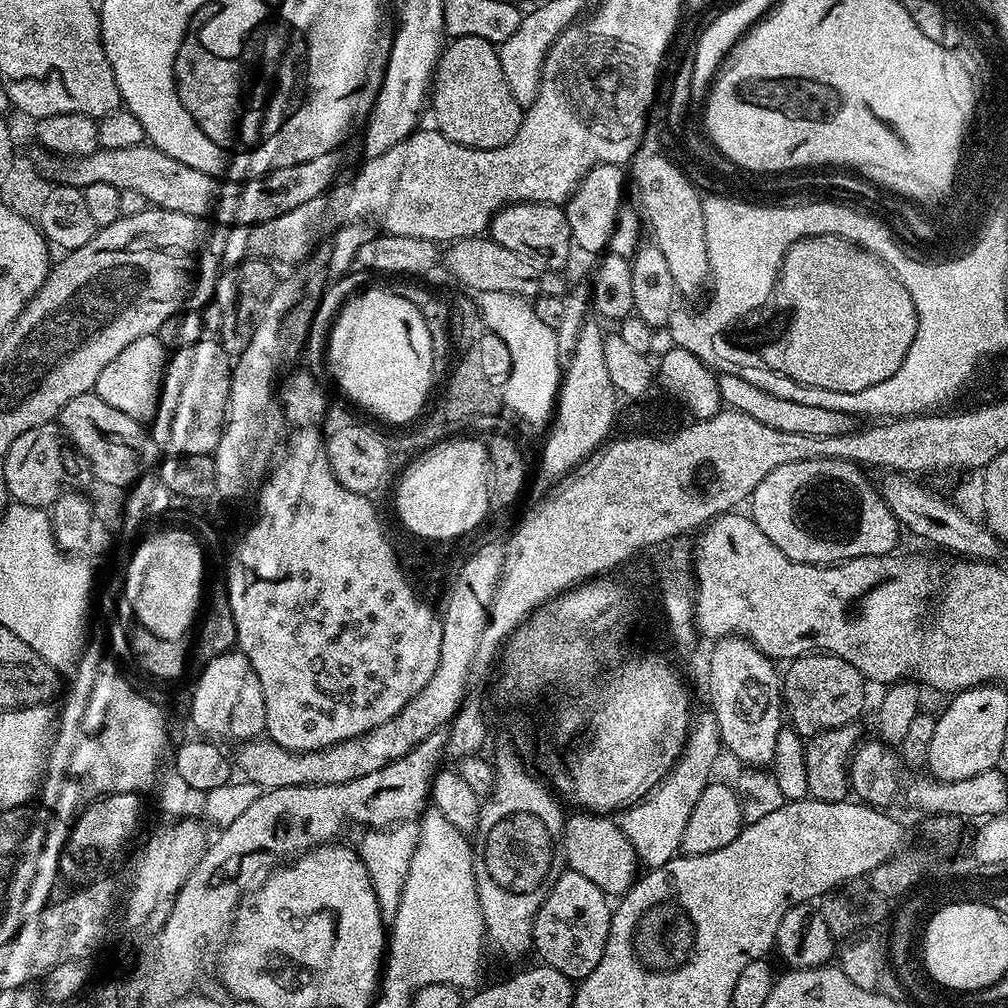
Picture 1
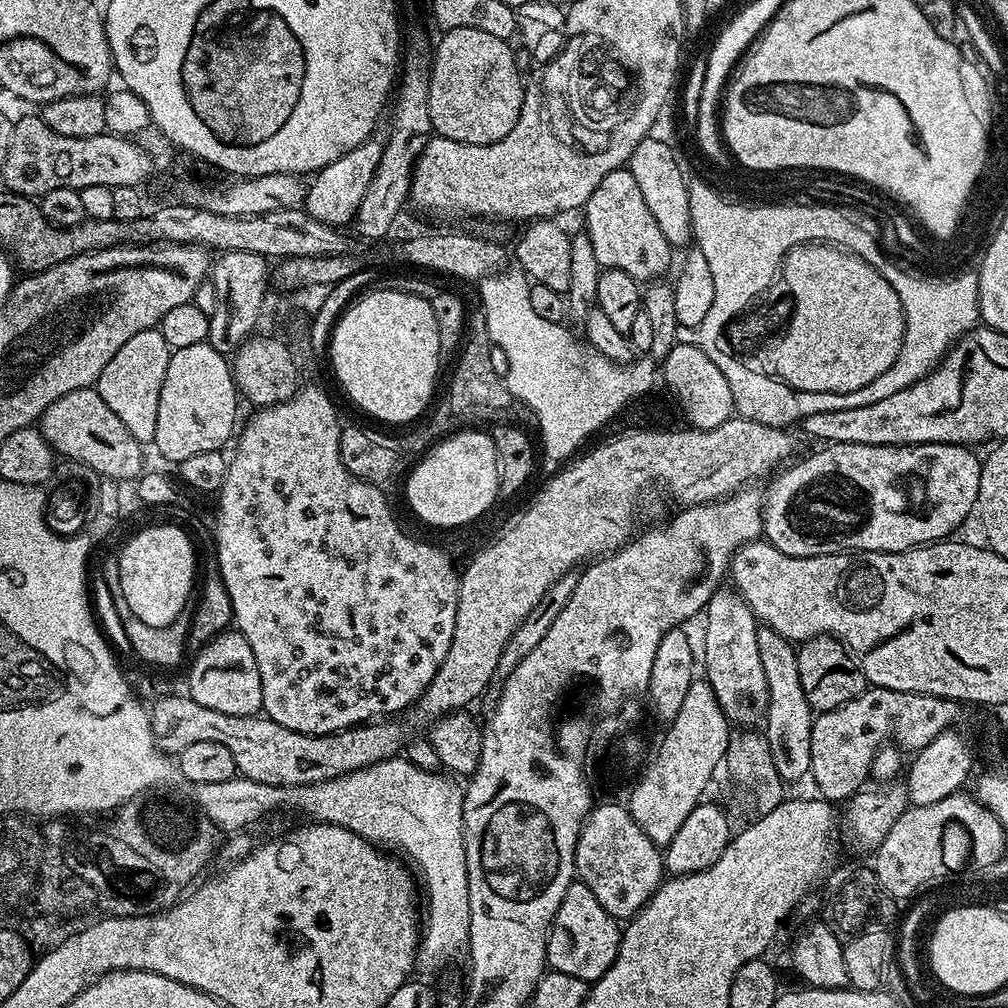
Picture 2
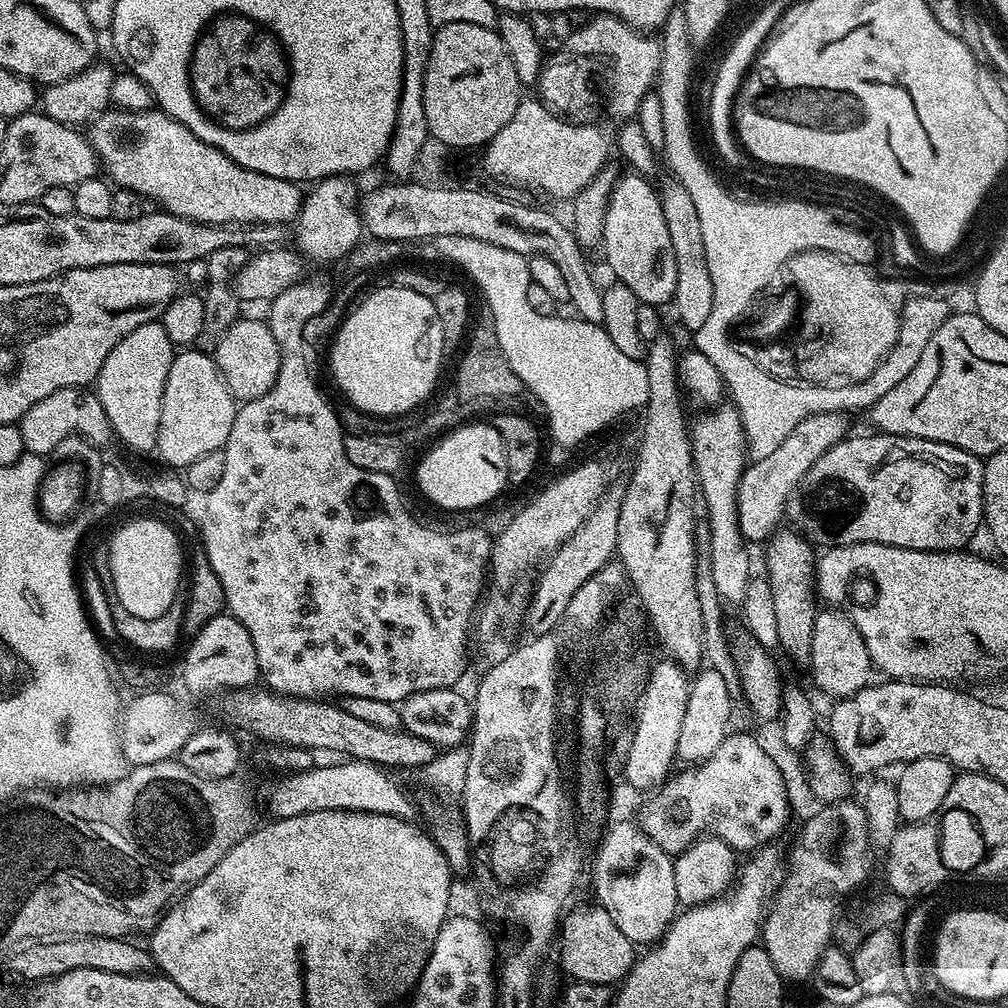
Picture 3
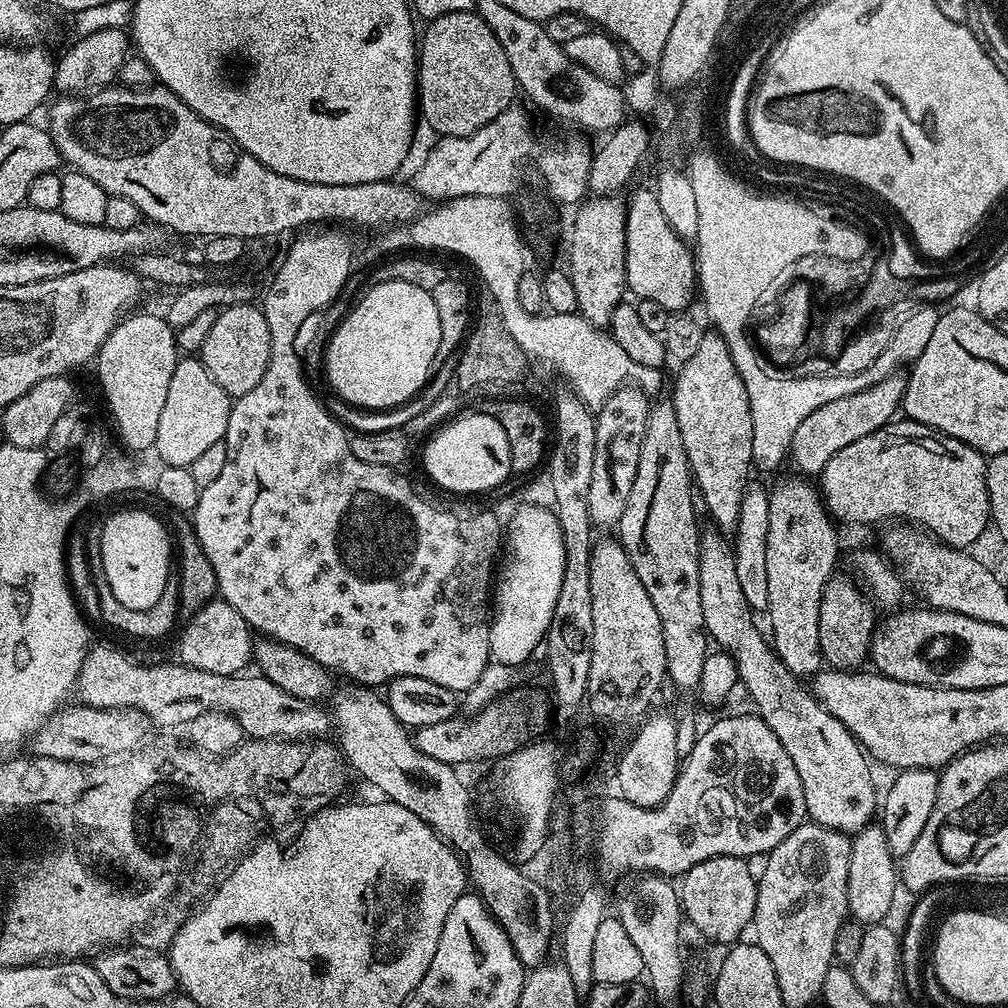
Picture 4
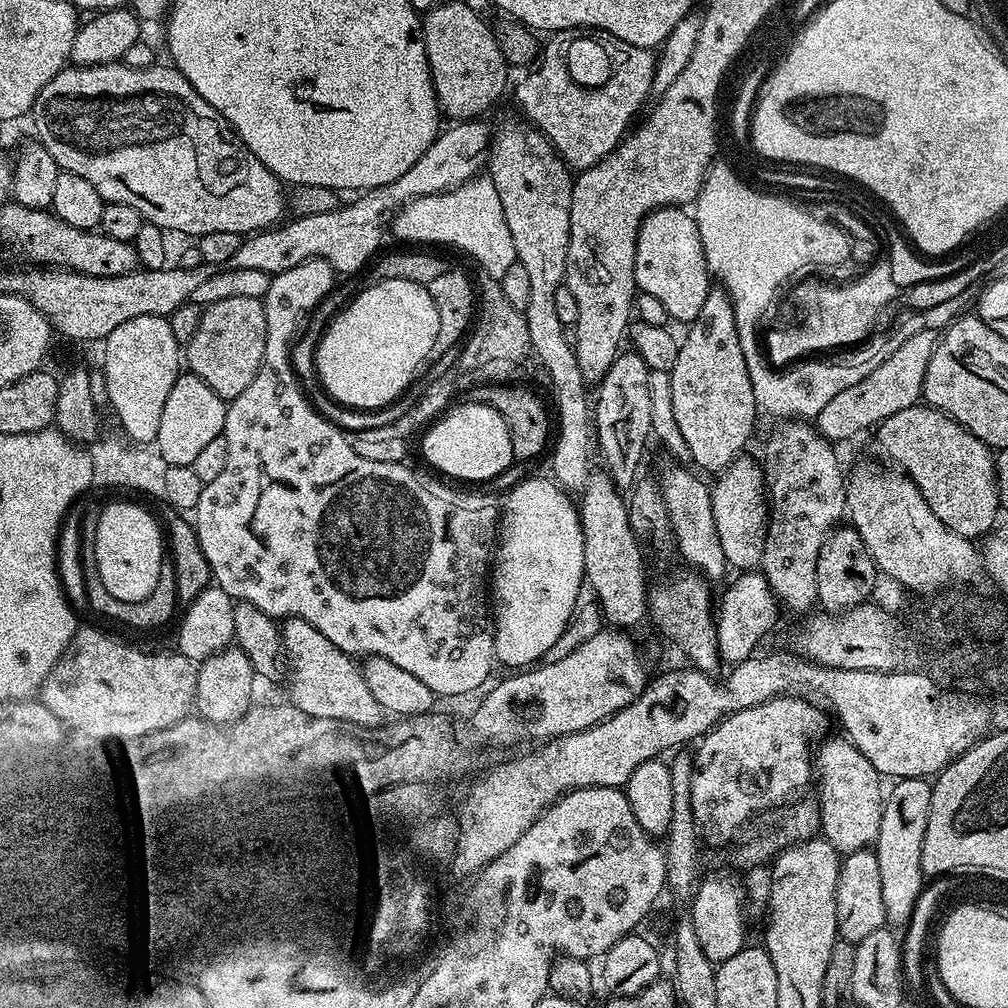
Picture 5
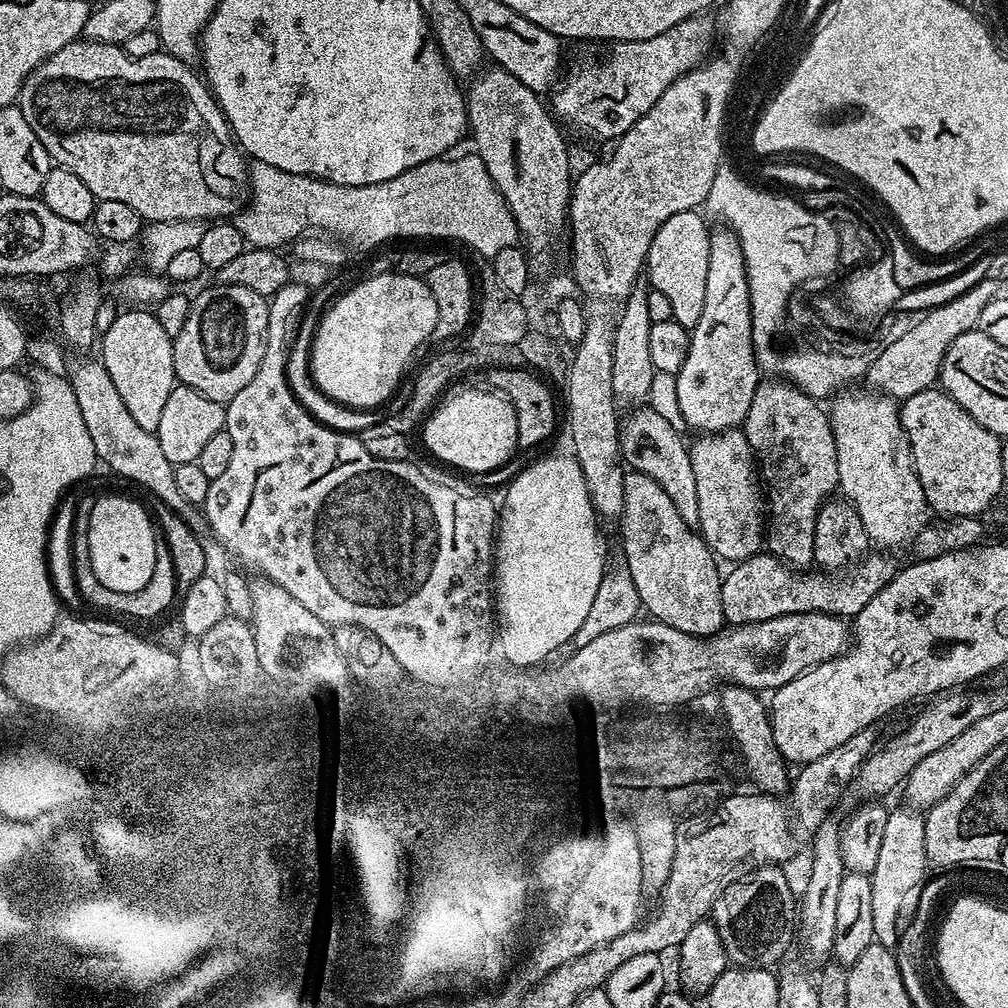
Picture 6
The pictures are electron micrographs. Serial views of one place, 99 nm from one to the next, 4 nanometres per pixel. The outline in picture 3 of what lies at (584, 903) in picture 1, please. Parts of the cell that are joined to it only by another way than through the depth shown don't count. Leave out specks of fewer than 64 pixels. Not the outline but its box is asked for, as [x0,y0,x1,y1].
[558,906,634,986]

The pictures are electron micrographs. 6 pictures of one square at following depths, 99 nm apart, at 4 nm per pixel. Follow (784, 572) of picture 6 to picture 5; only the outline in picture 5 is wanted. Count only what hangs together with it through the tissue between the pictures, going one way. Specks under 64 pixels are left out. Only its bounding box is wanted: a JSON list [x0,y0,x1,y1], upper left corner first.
[715,570,782,666]

